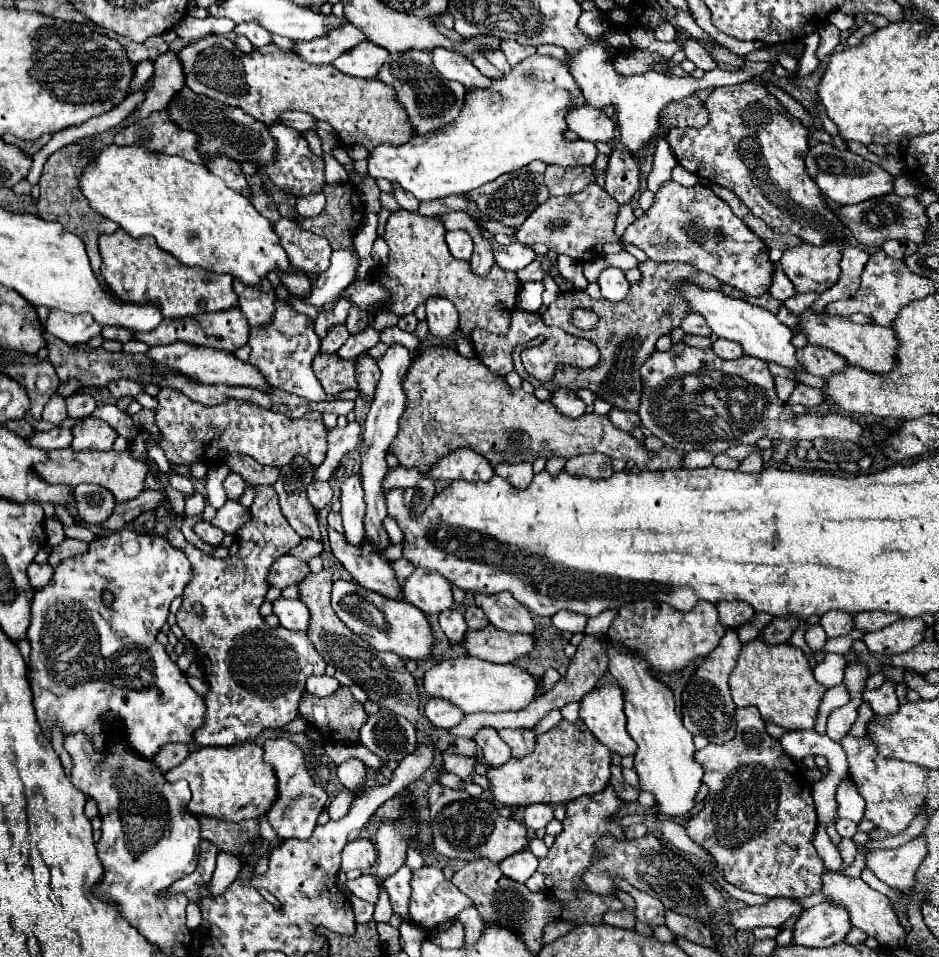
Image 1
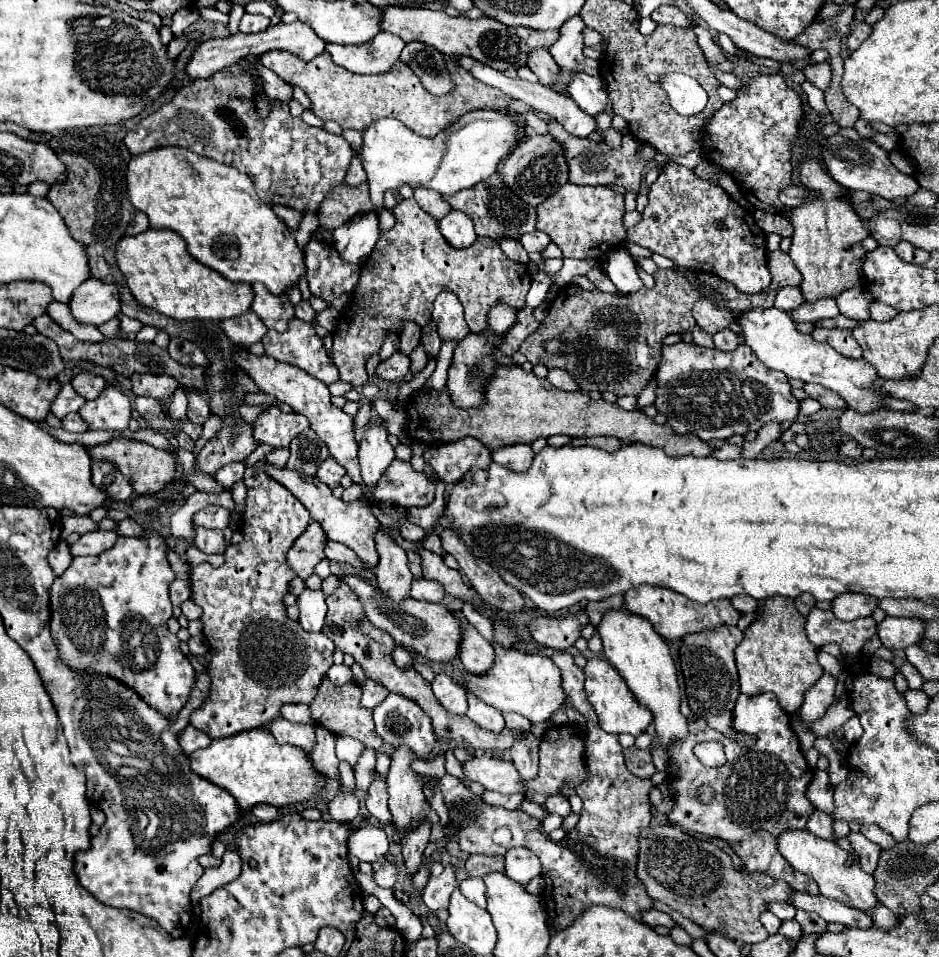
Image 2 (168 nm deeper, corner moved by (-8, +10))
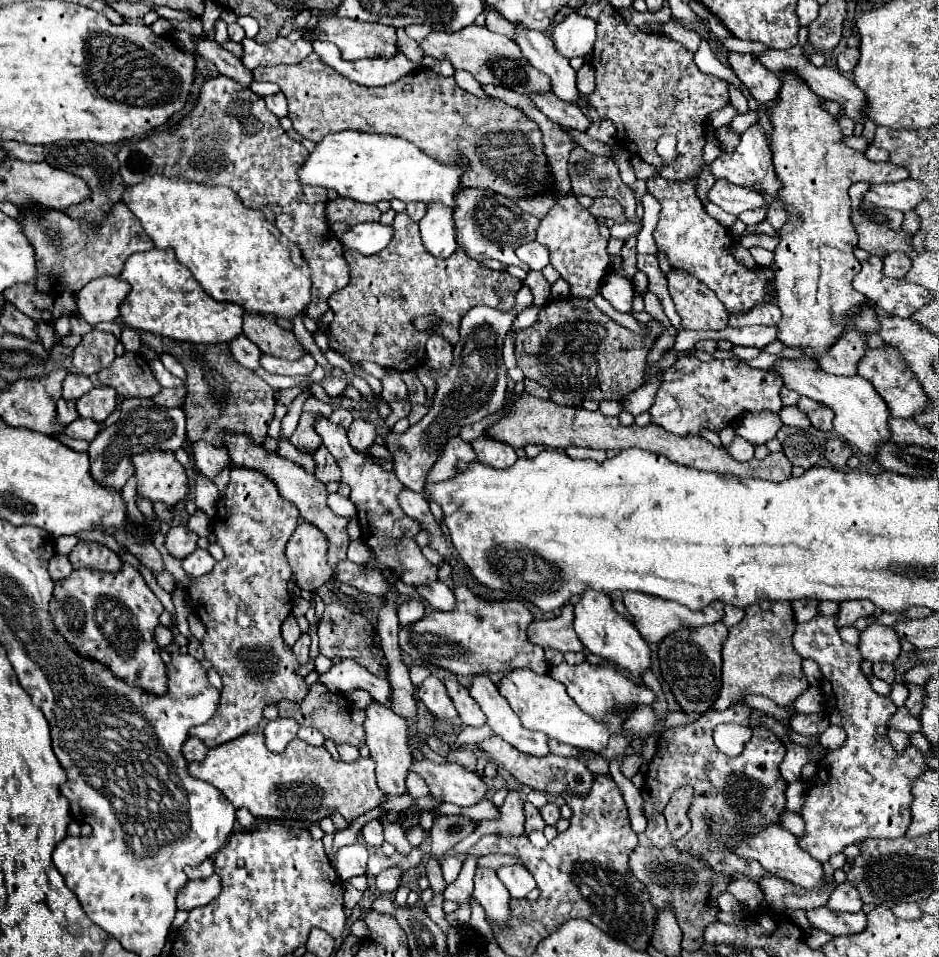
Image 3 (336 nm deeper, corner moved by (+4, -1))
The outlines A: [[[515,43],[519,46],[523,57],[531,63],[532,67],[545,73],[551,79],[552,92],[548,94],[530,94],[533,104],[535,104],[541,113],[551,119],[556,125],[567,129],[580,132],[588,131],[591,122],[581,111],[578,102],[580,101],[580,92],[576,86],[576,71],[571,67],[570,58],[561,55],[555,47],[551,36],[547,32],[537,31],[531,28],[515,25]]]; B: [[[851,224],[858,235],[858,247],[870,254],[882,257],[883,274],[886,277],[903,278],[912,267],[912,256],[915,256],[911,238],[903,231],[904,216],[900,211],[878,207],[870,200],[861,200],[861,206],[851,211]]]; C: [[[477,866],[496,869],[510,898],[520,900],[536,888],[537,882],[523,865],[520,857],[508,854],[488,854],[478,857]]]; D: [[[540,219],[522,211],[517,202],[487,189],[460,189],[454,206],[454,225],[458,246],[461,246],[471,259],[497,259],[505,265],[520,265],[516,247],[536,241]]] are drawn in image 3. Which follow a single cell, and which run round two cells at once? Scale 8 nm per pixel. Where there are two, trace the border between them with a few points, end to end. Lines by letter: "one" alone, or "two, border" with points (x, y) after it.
A: two, border (552, 91), (560, 98), (576, 104)
B: two, border (911, 256), (906, 251), (894, 250), (882, 257)
C: two, border (522, 865), (505, 864), (495, 868)
D: one

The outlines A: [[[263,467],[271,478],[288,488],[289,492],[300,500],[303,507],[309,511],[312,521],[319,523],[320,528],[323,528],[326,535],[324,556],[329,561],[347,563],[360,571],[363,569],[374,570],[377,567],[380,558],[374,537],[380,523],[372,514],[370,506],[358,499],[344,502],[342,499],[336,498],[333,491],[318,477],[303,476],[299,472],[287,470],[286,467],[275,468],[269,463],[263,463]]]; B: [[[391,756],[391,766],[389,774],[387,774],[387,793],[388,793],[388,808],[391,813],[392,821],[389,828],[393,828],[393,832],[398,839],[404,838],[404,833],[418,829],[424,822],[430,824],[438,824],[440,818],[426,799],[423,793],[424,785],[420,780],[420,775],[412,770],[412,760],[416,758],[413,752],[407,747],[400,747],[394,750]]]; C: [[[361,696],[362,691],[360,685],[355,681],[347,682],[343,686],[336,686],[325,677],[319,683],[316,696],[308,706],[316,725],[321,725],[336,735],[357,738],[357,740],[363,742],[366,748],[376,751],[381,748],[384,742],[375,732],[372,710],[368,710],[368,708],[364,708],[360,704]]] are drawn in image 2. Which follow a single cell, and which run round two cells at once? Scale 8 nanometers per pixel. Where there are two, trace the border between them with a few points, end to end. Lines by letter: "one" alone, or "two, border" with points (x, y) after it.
A: two, border (326, 538), (334, 539), (346, 545), (368, 568)
B: one
C: one

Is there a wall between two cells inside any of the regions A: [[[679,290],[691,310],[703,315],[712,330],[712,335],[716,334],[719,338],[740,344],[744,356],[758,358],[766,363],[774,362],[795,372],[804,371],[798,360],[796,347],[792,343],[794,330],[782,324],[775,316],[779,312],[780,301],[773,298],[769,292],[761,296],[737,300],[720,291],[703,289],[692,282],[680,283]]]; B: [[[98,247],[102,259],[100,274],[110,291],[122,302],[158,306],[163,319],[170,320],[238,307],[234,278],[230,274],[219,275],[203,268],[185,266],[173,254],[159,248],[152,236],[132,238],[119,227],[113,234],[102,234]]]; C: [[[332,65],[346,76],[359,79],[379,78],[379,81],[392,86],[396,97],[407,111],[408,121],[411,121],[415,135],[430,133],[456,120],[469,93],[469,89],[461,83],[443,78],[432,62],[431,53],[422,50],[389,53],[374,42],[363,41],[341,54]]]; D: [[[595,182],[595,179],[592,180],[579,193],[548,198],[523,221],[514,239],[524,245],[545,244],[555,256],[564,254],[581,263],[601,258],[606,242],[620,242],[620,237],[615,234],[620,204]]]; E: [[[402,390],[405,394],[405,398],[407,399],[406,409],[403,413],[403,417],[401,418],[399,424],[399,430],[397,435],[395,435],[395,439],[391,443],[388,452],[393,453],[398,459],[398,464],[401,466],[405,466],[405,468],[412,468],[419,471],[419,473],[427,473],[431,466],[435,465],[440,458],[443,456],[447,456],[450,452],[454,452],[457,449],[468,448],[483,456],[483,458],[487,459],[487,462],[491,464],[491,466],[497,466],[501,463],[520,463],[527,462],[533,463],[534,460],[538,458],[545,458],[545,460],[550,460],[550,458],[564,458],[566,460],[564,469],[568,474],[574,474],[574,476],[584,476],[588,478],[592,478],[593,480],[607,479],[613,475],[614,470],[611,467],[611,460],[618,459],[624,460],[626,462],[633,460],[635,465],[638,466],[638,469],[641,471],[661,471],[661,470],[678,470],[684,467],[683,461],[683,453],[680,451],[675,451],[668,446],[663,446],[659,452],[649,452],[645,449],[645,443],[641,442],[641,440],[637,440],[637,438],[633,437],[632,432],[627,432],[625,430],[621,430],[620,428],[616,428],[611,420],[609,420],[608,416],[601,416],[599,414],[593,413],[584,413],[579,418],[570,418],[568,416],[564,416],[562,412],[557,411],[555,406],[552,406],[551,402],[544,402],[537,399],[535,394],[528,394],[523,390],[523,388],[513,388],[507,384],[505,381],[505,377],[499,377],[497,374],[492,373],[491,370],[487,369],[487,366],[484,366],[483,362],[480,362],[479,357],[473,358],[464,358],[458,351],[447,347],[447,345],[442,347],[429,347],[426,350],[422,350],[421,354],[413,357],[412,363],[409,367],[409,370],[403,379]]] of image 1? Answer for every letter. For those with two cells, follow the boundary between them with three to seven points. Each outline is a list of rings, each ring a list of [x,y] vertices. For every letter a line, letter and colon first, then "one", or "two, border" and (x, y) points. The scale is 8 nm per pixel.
A: two, border (744, 300), (761, 305), (775, 314)
B: one
C: two, border (390, 53), (378, 70), (376, 77)
D: one
E: two, border (611, 459), (604, 453), (592, 452), (574, 455), (566, 460)

